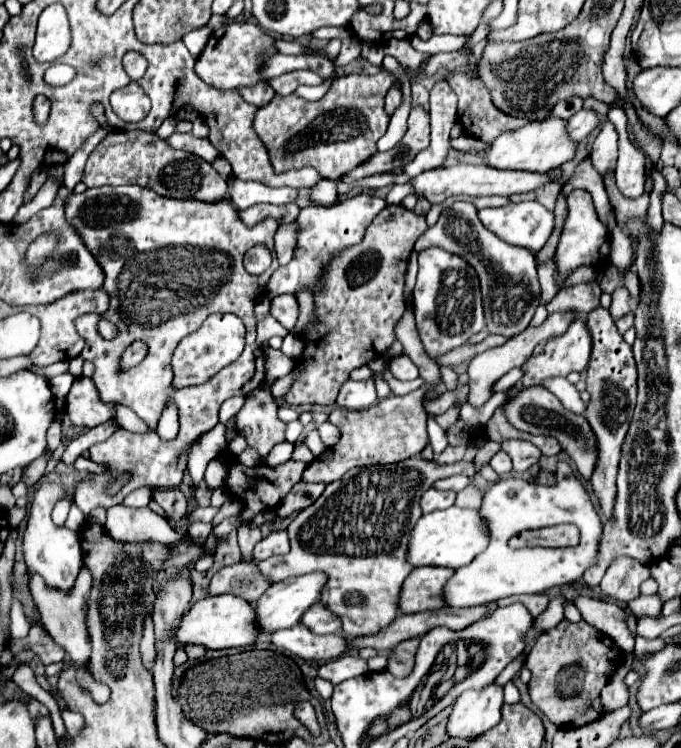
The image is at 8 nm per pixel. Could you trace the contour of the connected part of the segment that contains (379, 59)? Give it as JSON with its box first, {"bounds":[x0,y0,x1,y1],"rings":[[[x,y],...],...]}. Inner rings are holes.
{"bounds":[361,42,385,66],"rings":[[[361,42],[361,56],[373,65],[382,66],[385,53],[381,45]]]}

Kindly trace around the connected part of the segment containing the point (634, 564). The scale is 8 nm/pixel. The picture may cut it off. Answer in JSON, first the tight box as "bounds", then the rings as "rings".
{"bounds":[601,557,649,603],"rings":[[[615,557],[601,581],[601,591],[615,601],[629,603],[639,595],[639,585],[649,577],[649,565],[633,557]]]}

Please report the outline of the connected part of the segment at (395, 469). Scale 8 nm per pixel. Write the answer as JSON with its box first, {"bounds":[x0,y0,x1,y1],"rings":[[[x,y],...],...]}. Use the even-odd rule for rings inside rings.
{"bounds":[257,457,475,637],"rings":[[[411,457],[405,461],[399,461],[395,465],[375,465],[375,471],[379,475],[375,481],[375,501],[373,501],[373,467],[355,467],[349,469],[341,481],[333,481],[325,487],[323,495],[309,505],[307,509],[299,511],[297,517],[289,523],[285,529],[289,535],[289,553],[269,557],[261,563],[257,563],[263,577],[269,579],[269,583],[279,583],[289,577],[307,575],[313,571],[321,571],[327,575],[327,583],[321,591],[321,603],[339,617],[341,631],[345,637],[361,637],[367,633],[375,633],[377,629],[383,629],[393,621],[397,615],[397,593],[401,589],[401,581],[409,575],[413,569],[411,565],[405,565],[405,545],[409,539],[409,529],[417,523],[417,519],[423,515],[419,507],[421,495],[433,485],[433,481],[449,475],[464,474],[468,477],[475,475],[473,463],[459,461],[455,465],[437,465],[435,461],[425,461],[421,457]]]}

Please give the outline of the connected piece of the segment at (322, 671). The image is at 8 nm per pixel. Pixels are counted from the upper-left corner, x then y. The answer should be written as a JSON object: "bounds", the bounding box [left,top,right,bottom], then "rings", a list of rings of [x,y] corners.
{"bounds":[319,655,367,685],"rings":[[[341,655],[333,661],[327,661],[319,667],[319,675],[333,685],[339,685],[345,679],[359,677],[361,673],[367,673],[367,661],[361,659],[359,655]]]}

